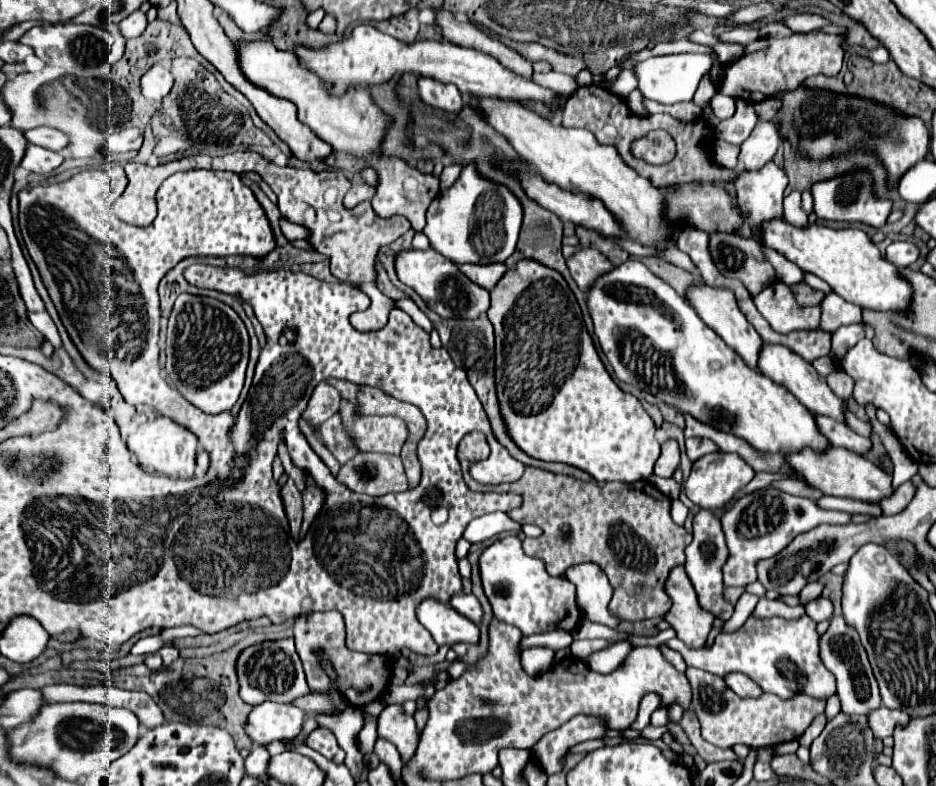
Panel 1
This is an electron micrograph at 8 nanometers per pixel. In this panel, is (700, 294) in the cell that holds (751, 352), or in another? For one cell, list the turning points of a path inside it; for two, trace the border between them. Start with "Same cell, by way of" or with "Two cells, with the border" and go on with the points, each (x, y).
Same cell, by way of (727, 327)

